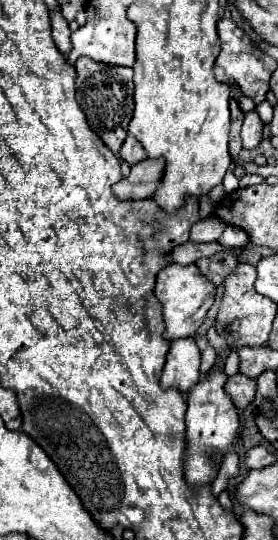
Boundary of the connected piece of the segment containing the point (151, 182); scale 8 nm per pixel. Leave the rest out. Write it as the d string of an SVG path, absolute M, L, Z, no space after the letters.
M164 158L156 160L142 160L132 166L132 172L128 178L122 178L118 184L114 184L114 192L120 200L140 200L140 198L152 198L156 188L162 182L164 174Z

